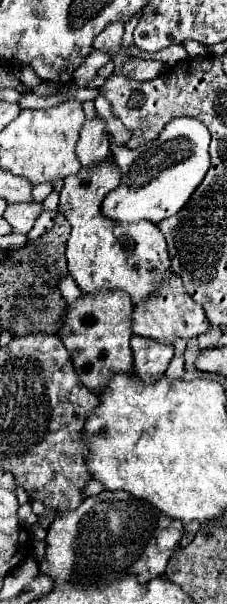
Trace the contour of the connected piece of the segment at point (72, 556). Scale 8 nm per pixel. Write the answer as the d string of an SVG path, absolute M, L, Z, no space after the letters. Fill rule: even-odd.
M104 490L88 496L76 510L56 514L46 534L46 556L40 562L40 572L50 574L54 582L82 586L110 584L130 574L146 584L164 574L170 556L180 546L182 534L182 522L164 516L150 502L138 500L128 492Z

